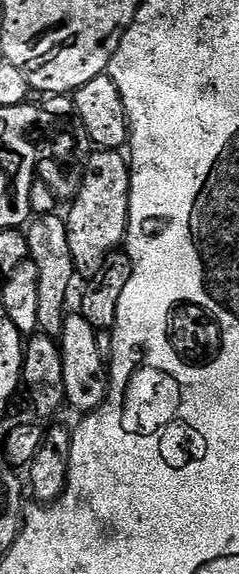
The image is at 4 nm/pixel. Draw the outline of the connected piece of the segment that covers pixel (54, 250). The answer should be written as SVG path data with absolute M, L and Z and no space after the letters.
M58 214L36 218L26 230L30 260L39 269L38 330L53 338L60 338L67 314L67 297L76 267L70 253L70 242L66 239L66 225Z

